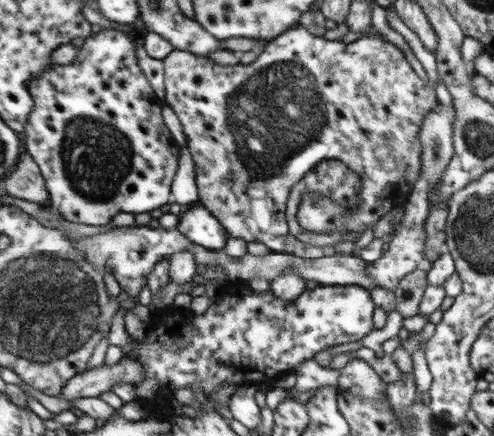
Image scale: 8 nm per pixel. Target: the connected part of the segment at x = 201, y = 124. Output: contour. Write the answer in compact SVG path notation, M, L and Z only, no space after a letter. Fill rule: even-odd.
M299 23L295 28L278 35L274 40L268 40L263 51L250 64L239 63L223 66L209 58L175 49L162 60L165 73L164 98L167 100L167 105L177 114L183 126L183 132L187 136L186 148L191 152L196 171L198 203L213 213L219 224L228 233L229 238L243 239L247 243L262 242L272 252L290 254L299 258L327 257L329 255L327 249L321 249L321 247L307 249L305 243L301 243L297 237L292 236L288 231L288 224L285 220L286 204L290 199L291 189L298 185L307 172L326 159L339 159L359 175L361 185L363 185L359 190L361 201L358 203L358 208L348 208L342 207L340 203L336 203L329 196L323 196L323 194L317 192L303 192L303 199L297 214L298 223L302 229L318 234L329 234L344 227L349 232L362 234L367 228L374 230L377 222L395 208L395 201L399 201L399 199L401 201L407 200L409 193L414 189L415 181L419 179L419 173L421 173L421 140L419 140L421 128L419 127L421 127L421 121L423 121L425 113L435 107L435 93L425 85L425 81L423 81L423 87L421 87L421 79L413 73L409 63L405 63L405 57L403 57L401 49L397 49L395 43L391 43L383 37L383 34L367 34L365 38L359 38L355 42L344 43L335 39L326 39L324 35L315 35L315 31L311 31L311 27L304 27Z

